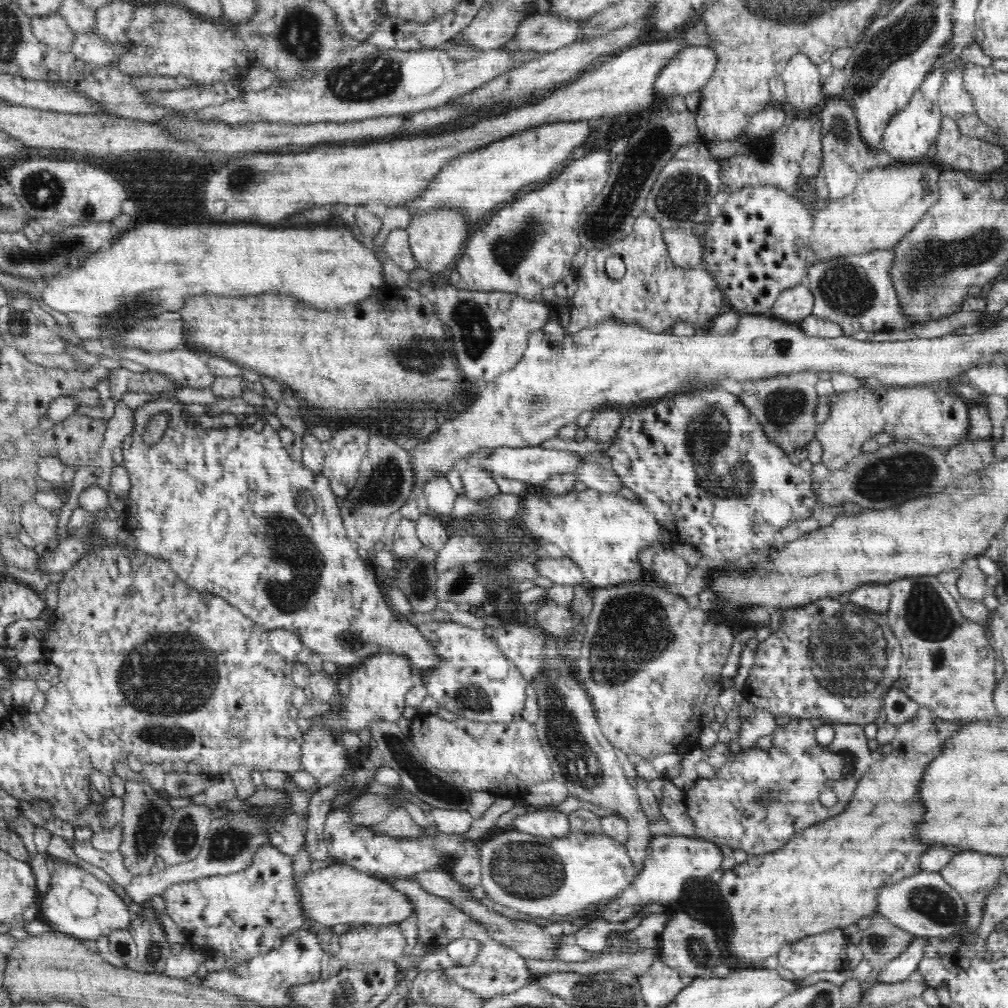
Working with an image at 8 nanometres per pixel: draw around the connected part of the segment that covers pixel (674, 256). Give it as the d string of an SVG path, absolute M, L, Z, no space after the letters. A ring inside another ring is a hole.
M663 229L662 236L666 243L669 257L680 267L690 268L704 263L702 242L691 229Z

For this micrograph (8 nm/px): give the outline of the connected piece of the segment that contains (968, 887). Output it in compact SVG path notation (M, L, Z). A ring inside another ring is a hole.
M959 852L952 856L952 860L939 873L960 896L967 897L980 888L991 888L992 884L998 884L1004 862L1004 858L988 853Z

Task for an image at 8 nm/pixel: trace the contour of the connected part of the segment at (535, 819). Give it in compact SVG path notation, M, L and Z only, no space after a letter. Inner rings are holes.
M528 810L512 821L511 828L518 832L541 836L542 838L562 838L570 833L566 813L556 811Z

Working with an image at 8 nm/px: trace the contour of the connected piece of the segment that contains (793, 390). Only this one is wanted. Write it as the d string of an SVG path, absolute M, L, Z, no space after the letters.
M804 371L792 374L778 374L762 380L746 380L741 382L740 402L758 419L763 426L764 434L786 453L804 448L815 438L818 424L815 419L816 405L819 396L816 393L818 373Z

